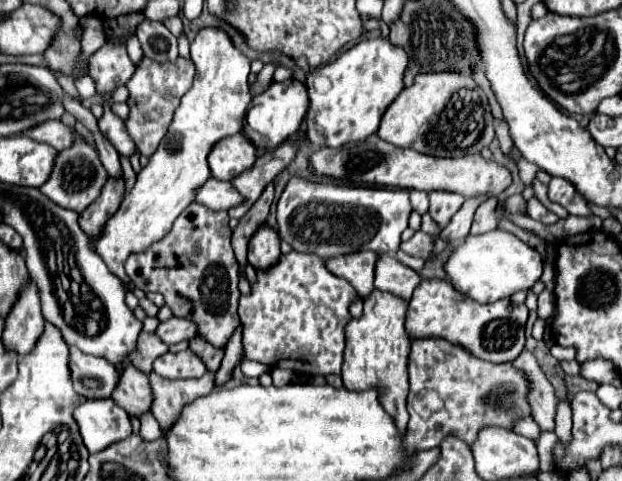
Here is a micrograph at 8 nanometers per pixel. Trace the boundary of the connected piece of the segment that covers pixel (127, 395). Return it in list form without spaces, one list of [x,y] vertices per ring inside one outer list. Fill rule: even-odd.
[[[130,363],[122,365],[122,369],[118,369],[118,375],[120,377],[116,389],[112,391],[112,401],[134,417],[140,417],[150,411],[152,397],[148,375]]]

